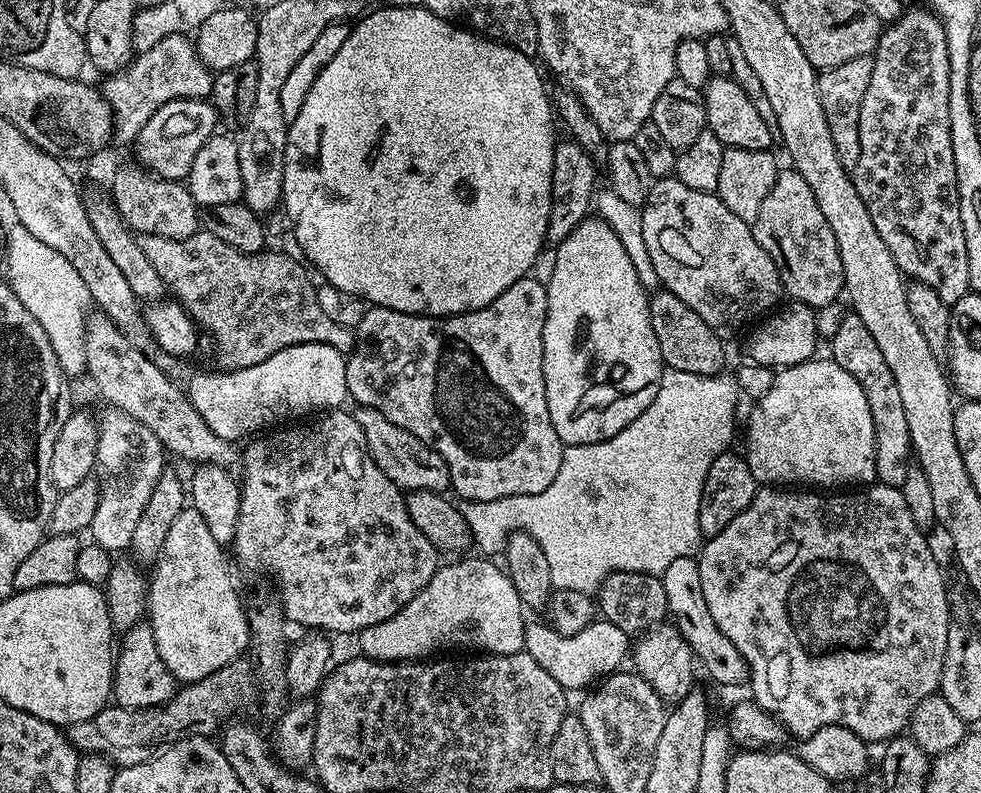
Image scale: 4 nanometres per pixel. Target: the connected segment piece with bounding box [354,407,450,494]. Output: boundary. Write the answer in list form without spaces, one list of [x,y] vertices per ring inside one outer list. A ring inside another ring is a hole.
[[[357,407],[354,415],[358,426],[362,426],[362,434],[366,434],[368,453],[374,458],[378,470],[382,470],[386,478],[390,478],[390,482],[394,482],[405,493],[426,490],[444,494],[449,491],[448,467],[442,454],[438,454],[438,450],[414,438],[410,430],[402,430],[402,426],[394,426],[394,422],[390,422],[386,414],[378,414],[378,410]]]

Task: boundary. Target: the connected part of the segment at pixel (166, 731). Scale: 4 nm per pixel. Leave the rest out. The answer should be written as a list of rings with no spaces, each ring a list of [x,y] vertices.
[[[251,659],[231,660],[213,676],[197,684],[183,685],[159,708],[106,706],[94,718],[67,729],[68,740],[81,754],[104,756],[120,768],[153,760],[169,744],[195,736],[215,737],[236,716],[258,700],[258,676]]]

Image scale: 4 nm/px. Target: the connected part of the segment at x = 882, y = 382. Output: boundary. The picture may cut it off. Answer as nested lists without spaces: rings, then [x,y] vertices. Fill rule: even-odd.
[[[848,314],[841,322],[837,334],[831,338],[830,346],[832,346],[830,359],[858,381],[862,386],[862,394],[866,394],[866,402],[870,402],[870,414],[874,418],[876,431],[877,481],[891,488],[903,489],[906,474],[910,474],[910,470],[914,467],[910,426],[906,422],[906,410],[902,407],[902,398],[898,395],[898,382],[894,382],[894,374],[890,374],[890,366],[886,366],[886,358],[882,358],[878,342],[874,342],[870,330],[866,330],[862,318]]]

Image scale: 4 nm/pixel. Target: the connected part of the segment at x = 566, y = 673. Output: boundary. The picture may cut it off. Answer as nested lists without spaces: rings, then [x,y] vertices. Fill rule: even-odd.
[[[530,618],[524,623],[524,651],[570,692],[617,671],[623,665],[621,663],[624,658],[629,657],[631,650],[632,640],[629,633],[603,618],[597,619],[573,636],[558,634],[550,624],[542,620],[540,622]]]

